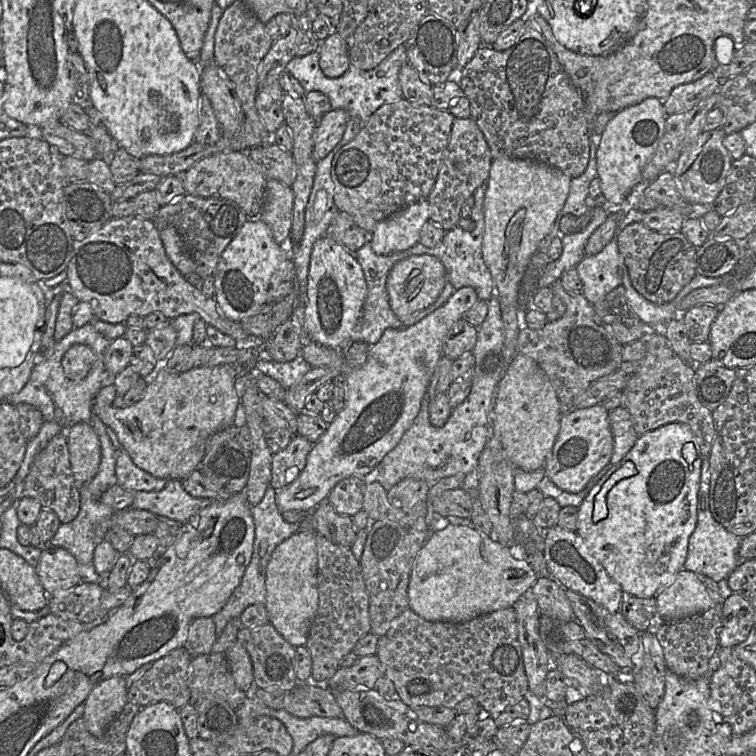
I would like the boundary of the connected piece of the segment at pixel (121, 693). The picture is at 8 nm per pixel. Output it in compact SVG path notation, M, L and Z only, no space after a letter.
M113 676L101 681L84 701L83 719L94 737L104 735L128 702L125 677Z

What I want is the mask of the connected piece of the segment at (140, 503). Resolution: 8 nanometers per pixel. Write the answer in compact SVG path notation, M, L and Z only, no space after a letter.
M169 479L160 491L137 491L130 508L142 509L168 517L182 524L197 515L199 511L214 502L211 498L196 498L183 487L182 480Z

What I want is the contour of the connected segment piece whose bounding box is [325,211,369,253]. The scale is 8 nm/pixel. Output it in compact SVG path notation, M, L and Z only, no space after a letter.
M338 212L325 233L343 245L349 252L355 253L368 241L368 231L362 229L346 212Z

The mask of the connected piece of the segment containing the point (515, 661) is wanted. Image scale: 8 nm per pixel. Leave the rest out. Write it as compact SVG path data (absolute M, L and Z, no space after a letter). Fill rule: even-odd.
M513 607L496 610L461 623L430 622L408 608L396 617L389 630L379 637L375 655L381 664L383 676L393 682L397 698L411 709L421 706L455 708L464 698L472 697L481 706L484 715L495 717L529 694Z

